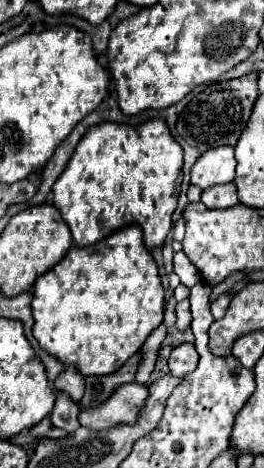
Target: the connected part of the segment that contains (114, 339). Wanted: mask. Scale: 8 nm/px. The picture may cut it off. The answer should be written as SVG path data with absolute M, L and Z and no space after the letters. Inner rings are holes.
M127 225L87 249L73 245L53 269L35 281L33 335L47 353L65 365L77 365L83 375L109 375L135 355L149 333L163 321L163 301L159 269L143 243L143 231L139 225Z

